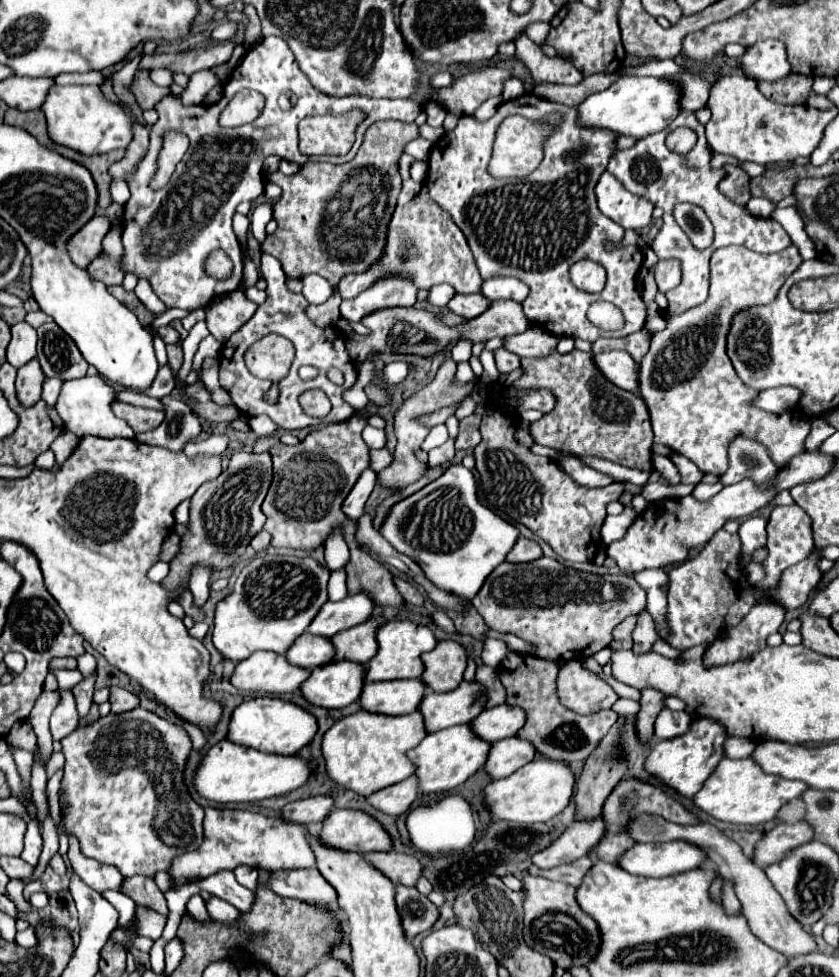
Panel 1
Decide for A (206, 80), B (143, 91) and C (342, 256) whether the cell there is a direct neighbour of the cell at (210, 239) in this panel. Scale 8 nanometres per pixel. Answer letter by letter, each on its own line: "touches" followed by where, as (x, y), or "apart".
A: touches (186, 105)
B: touches (161, 99)
C: touches (375, 123)

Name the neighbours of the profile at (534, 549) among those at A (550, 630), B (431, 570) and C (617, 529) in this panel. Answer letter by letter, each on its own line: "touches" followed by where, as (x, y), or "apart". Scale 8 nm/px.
A: touches (524, 562)
B: touches (511, 548)
C: apart

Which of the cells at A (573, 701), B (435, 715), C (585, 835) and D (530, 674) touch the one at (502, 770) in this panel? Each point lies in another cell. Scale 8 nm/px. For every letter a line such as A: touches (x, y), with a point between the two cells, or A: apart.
A: apart
B: apart
C: apart
D: touches (529, 741)

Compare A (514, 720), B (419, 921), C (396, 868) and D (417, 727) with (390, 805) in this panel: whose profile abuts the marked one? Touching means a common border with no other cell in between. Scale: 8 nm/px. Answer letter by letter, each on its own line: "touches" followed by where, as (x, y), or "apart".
A: apart
B: apart
C: apart
D: touches (391, 785)

